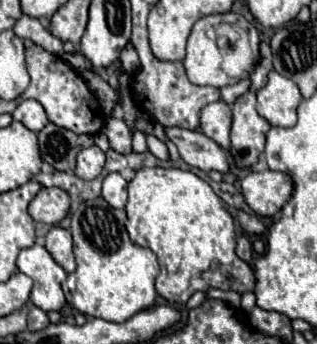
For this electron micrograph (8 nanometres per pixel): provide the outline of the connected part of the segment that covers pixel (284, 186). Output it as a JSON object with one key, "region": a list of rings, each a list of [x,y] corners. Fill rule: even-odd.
{"region":[[[251,171],[241,181],[241,193],[245,197],[245,203],[253,209],[259,217],[275,217],[285,201],[289,201],[293,193],[293,181],[289,175],[281,171],[263,171],[255,173]]]}

